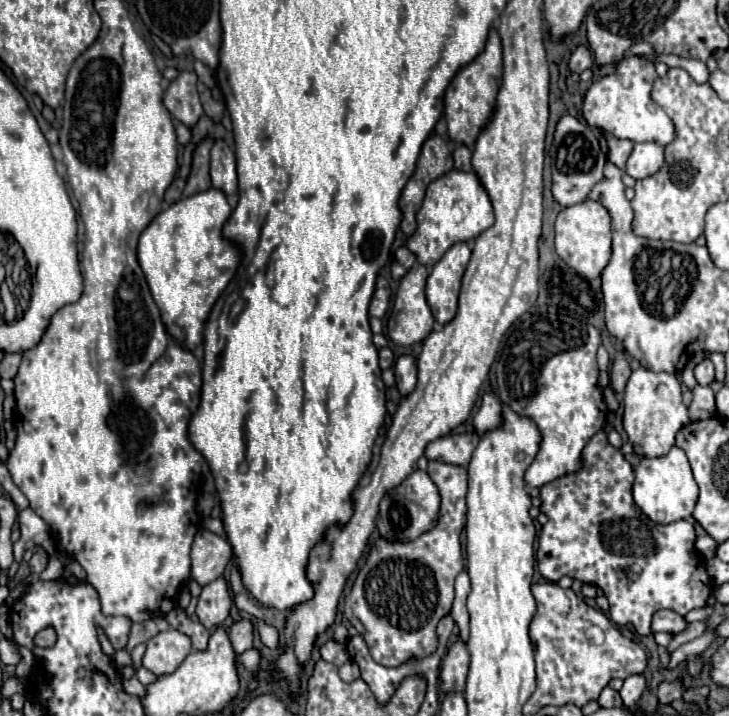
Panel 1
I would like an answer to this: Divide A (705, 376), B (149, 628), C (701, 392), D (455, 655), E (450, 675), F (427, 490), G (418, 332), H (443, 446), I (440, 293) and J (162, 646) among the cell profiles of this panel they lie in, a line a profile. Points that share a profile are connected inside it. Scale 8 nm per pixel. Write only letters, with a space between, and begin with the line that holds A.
A
B
C
D E
F
G
H
I
J

